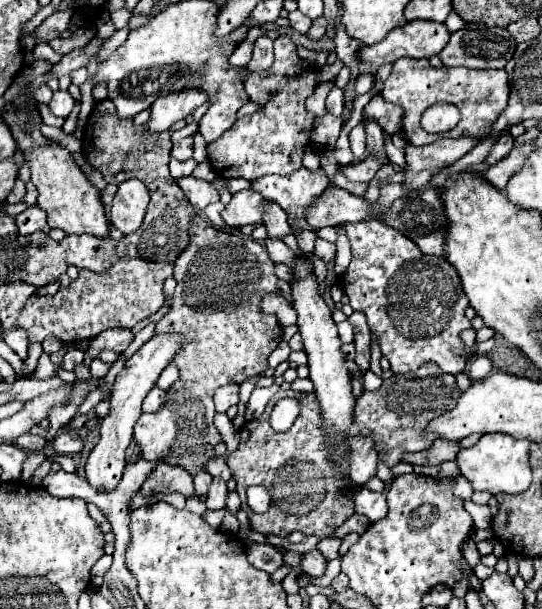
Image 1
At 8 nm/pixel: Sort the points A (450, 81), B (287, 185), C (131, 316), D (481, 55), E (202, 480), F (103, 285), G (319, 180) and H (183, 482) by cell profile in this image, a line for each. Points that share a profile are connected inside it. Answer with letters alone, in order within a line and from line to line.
A
B G
C F
D
E
H

